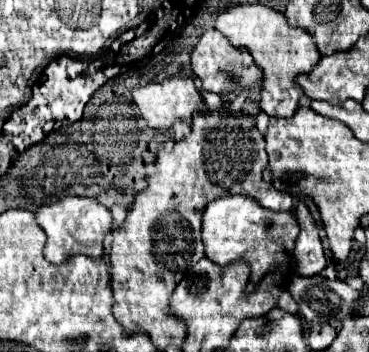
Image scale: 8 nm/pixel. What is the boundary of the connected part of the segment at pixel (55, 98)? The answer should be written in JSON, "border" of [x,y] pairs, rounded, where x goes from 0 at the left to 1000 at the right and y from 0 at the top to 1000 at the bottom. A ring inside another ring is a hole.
{"border":[[[160,162],[138,173],[122,193],[117,213],[122,230],[108,236],[119,276],[133,290],[127,304],[127,332],[122,349],[133,349],[133,332],[149,332],[149,366],[198,355],[225,332],[230,298],[247,281],[252,264],[285,241],[295,224],[306,224],[328,196],[306,179],[285,185],[279,168],[252,168],[252,173],[228,173],[192,162]],[[144,298],[144,304],[138,304]]]}

